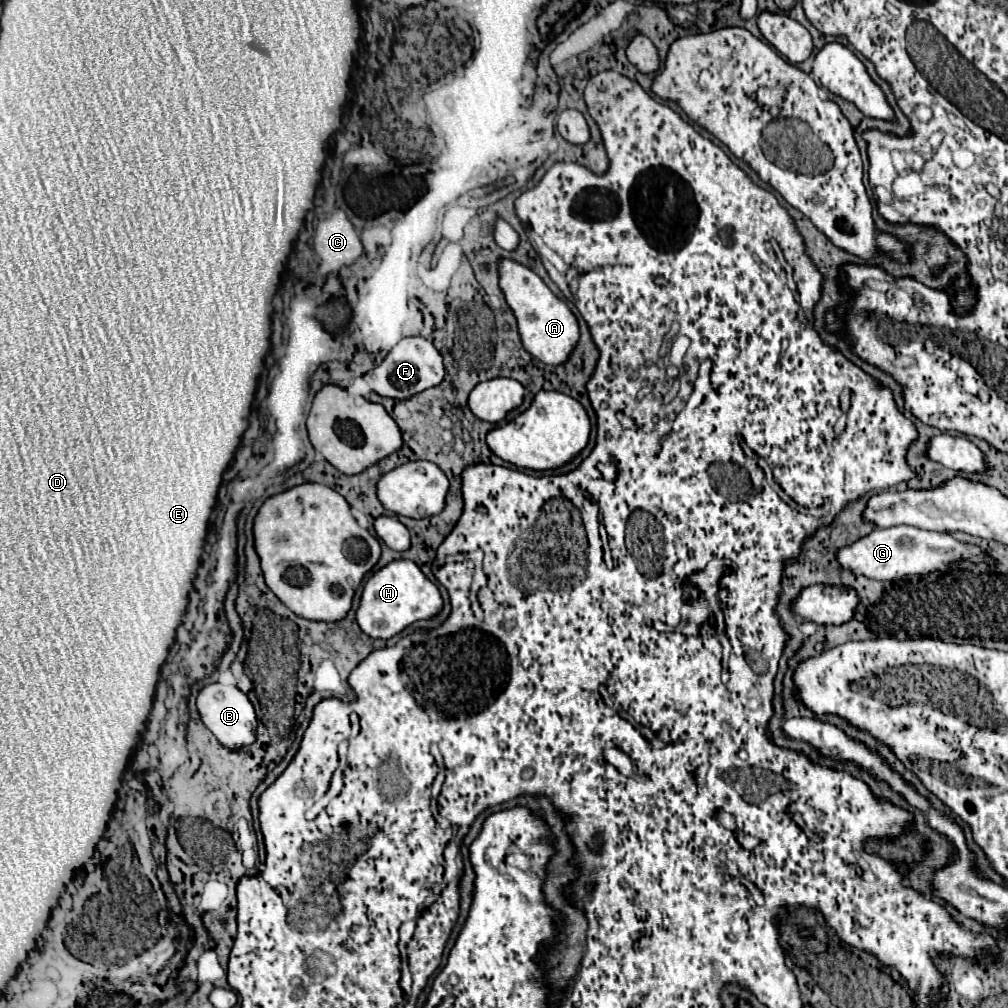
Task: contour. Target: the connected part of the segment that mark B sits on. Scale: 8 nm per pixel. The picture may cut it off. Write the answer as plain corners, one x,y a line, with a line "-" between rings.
210,683
200,689
196,697
196,705
202,717
202,723
216,735
216,739
228,747
228,749
238,749
254,741
254,729
256,729
256,713
248,697
232,685
222,685
222,683

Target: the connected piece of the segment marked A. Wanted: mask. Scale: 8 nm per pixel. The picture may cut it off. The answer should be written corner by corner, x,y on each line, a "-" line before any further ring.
506,257
500,259
498,283
506,297
508,307
512,309
516,317
518,333
520,333
520,341
524,349
542,363
548,363
548,365
564,363
580,337
578,321
574,313
568,309
568,305
562,299
558,299
530,267
514,259
506,259

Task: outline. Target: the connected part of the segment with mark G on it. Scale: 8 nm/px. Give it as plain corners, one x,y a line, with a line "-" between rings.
898,525
888,529
874,529
870,535
860,537
858,541
840,547
836,551
836,561
842,569
852,571
854,575
864,575
868,579
902,579
906,575
924,575
932,571
944,571
952,561
960,559
972,559
972,561
984,561
986,555
976,545
964,545
958,543
950,533
938,533
938,531
924,531
918,527

